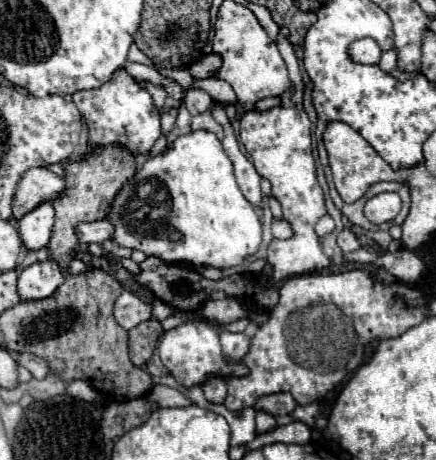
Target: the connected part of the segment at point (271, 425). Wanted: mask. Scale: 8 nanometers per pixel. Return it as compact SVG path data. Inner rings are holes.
M260 411L260 413L256 415L256 427L258 427L258 431L260 431L260 433L266 433L266 431L276 429L276 421L274 421L274 417L272 417L270 413Z

